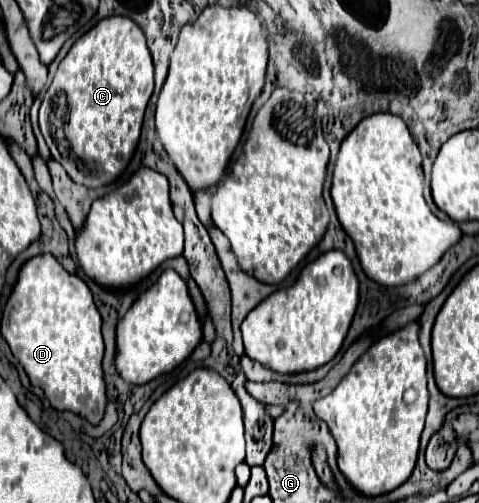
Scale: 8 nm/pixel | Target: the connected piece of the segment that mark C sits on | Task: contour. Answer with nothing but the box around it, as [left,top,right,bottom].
[45,17,153,189]

